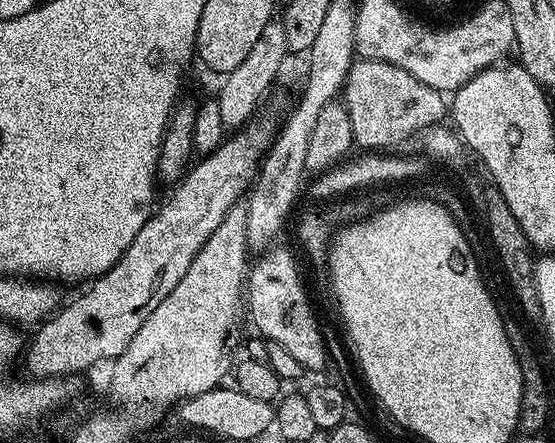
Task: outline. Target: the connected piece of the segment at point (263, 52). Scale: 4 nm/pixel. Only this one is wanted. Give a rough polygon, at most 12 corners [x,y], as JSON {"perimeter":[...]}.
{"perimeter":[[283,21],[258,44],[215,95],[226,128],[244,128],[276,82],[286,44]]}

